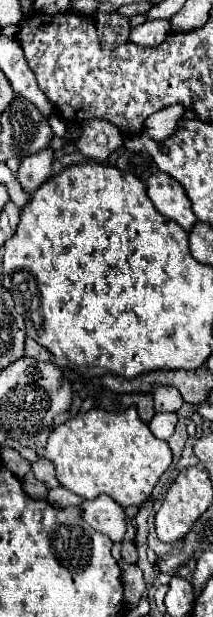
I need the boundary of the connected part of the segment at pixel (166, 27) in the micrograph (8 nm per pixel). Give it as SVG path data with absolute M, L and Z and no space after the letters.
M153 19L153 21L147 21L139 27L133 27L131 29L131 41L141 45L141 47L153 47L153 45L159 45L161 41L165 41L169 31L171 31L169 21Z

